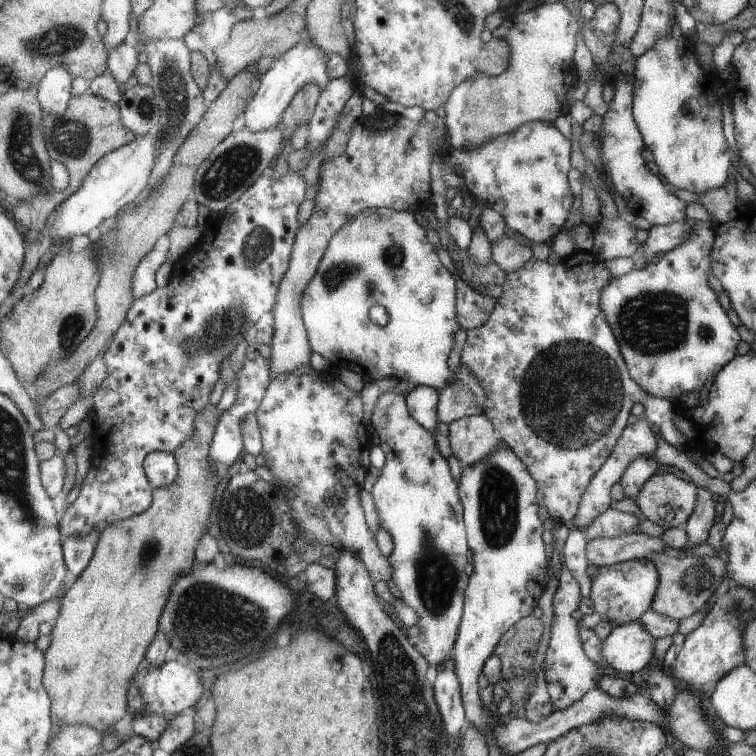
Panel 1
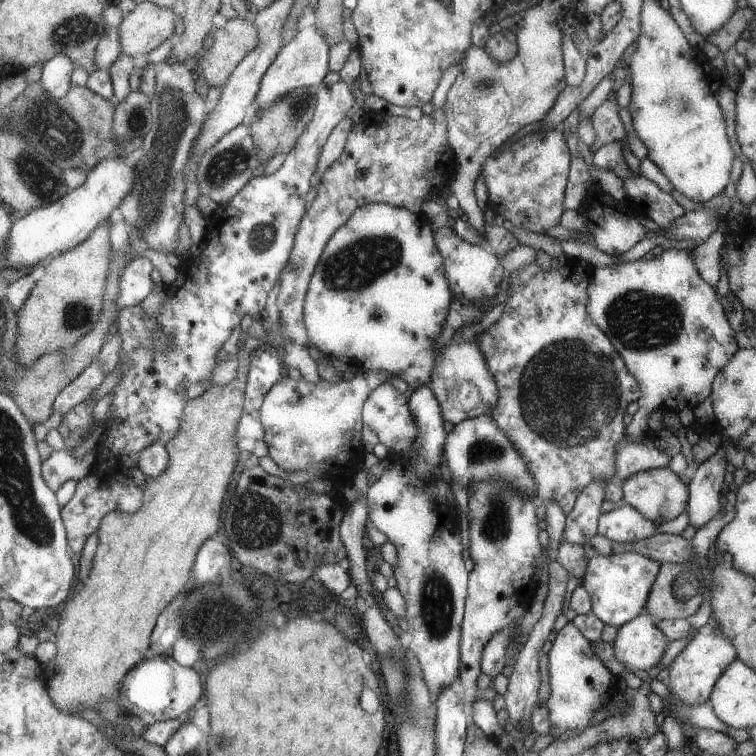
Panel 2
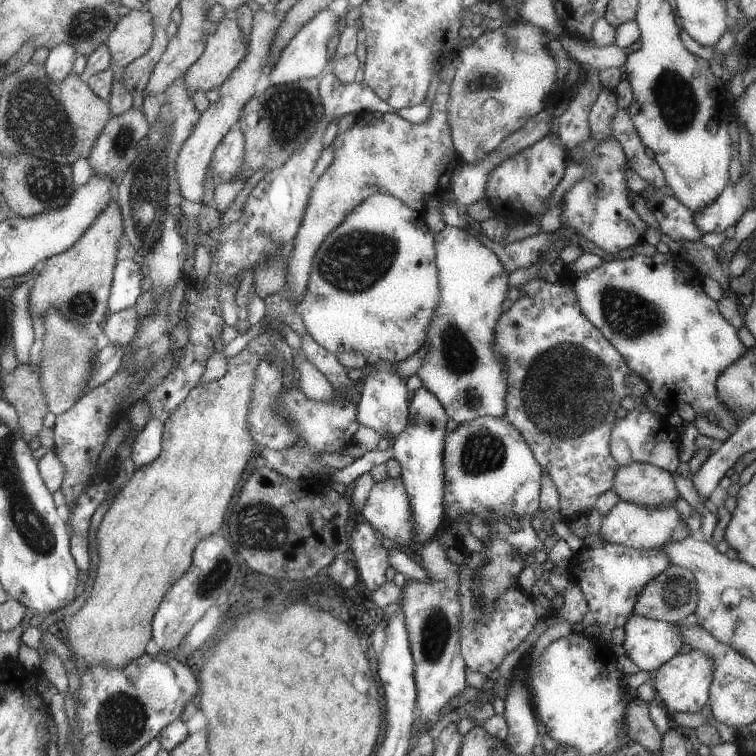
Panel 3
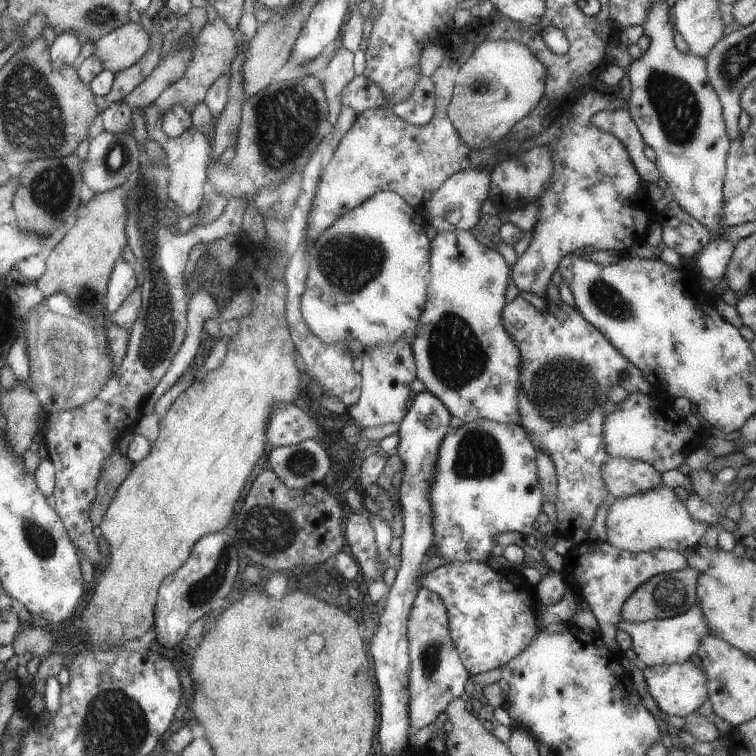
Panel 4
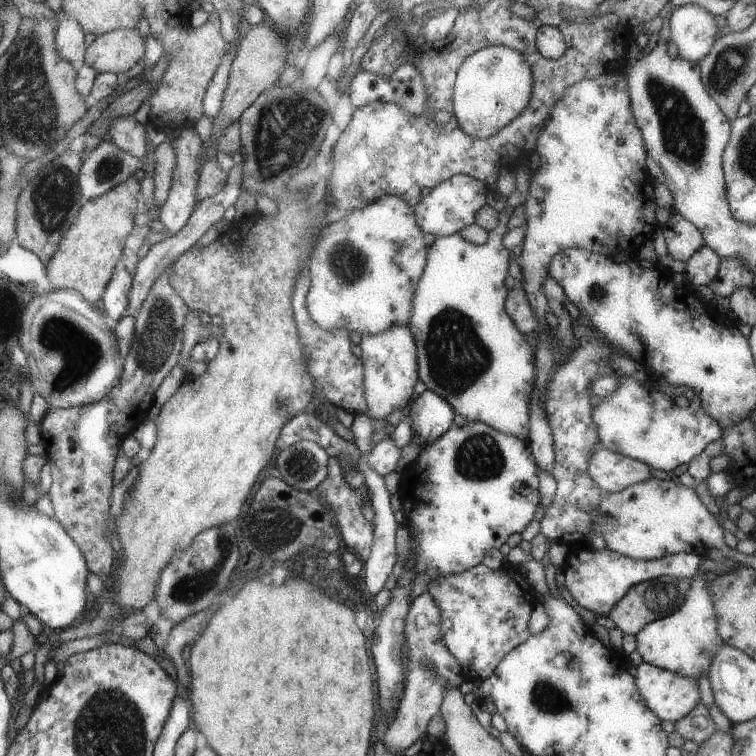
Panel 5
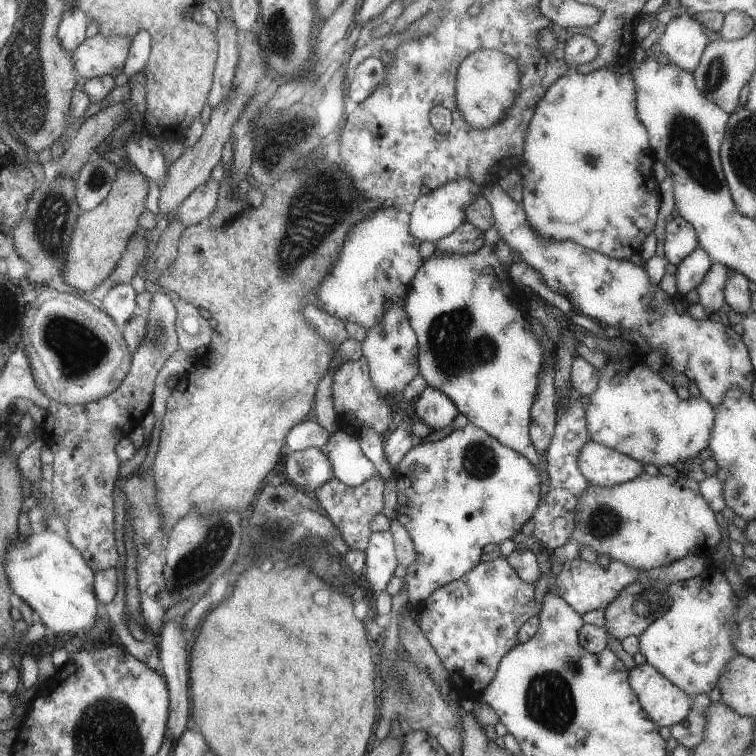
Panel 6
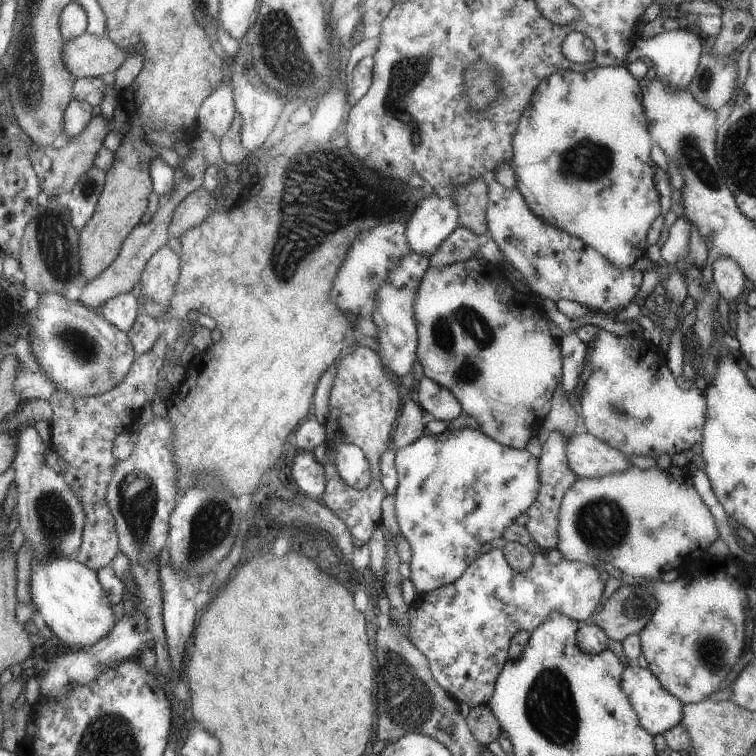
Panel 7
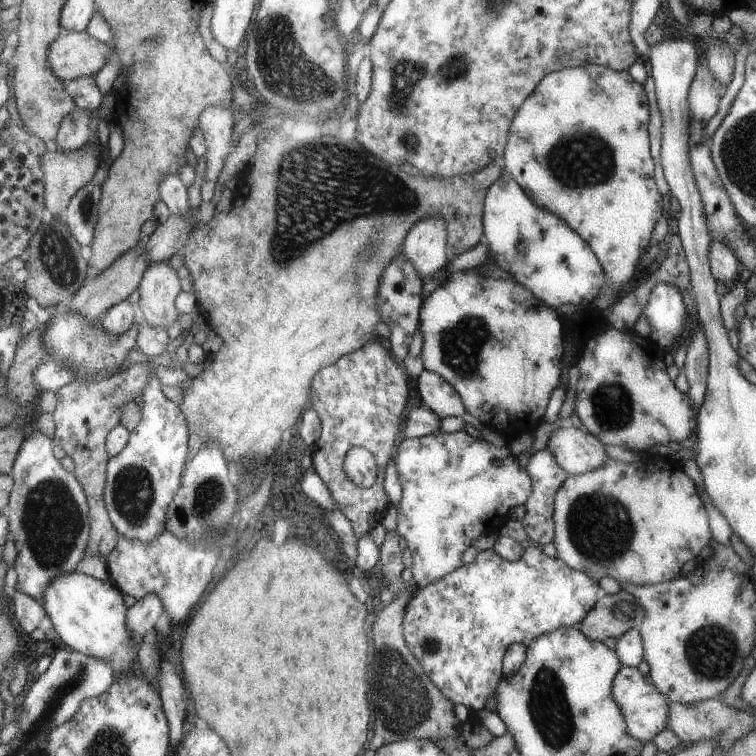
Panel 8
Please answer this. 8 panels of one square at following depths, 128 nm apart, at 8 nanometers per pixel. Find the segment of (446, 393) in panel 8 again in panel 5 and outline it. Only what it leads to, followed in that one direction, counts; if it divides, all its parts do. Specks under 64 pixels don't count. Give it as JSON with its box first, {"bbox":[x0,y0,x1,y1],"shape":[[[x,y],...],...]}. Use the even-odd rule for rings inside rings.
{"bbox":[406,389,454,444],"shape":[[[425,389],[411,402],[406,414],[411,418],[411,428],[421,444],[431,444],[453,426],[454,410],[438,394]]]}

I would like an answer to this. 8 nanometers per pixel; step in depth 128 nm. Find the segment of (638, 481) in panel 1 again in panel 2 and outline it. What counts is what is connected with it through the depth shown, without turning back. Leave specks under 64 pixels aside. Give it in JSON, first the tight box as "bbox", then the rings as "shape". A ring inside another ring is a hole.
{"bbox":[614,438,669,484],"shape":[[[646,438],[640,441],[623,440],[623,446],[617,450],[614,480],[619,484],[631,475],[647,469],[658,469],[667,466],[669,457],[657,450]]]}

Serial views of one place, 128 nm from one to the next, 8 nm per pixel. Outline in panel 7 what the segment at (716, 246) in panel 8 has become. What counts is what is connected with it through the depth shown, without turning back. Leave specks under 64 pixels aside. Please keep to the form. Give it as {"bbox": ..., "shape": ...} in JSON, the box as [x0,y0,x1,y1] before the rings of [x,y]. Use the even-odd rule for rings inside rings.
{"bbox":[711,257,745,302],"shape":[[[727,257],[716,258],[712,264],[711,276],[717,294],[727,302],[733,302],[741,296],[745,278],[733,260]]]}

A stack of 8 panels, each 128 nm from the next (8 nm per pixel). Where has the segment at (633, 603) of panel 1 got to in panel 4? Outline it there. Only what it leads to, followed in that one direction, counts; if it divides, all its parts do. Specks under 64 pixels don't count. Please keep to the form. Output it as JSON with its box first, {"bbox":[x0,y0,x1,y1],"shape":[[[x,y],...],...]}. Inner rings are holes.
{"bbox":[562,540,687,650],"shape":[[[590,540],[572,545],[562,556],[562,572],[567,586],[586,602],[598,623],[599,633],[609,650],[617,648],[614,634],[617,623],[622,619],[621,605],[625,599],[648,578],[659,573],[670,573],[687,567],[686,558],[679,551],[659,549],[630,553],[619,550],[607,542]]]}

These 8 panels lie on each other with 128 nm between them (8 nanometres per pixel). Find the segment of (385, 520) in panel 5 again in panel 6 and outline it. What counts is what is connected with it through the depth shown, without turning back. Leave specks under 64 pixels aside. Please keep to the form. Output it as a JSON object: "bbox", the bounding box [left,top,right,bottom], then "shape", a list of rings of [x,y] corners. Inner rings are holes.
{"bbox":[320,430,397,594],"shape":[[[337,430],[320,449],[331,463],[334,477],[348,487],[359,486],[376,474],[374,464],[363,454],[355,434]],[[388,531],[372,532],[369,546],[365,552],[365,578],[375,594],[385,589],[397,566],[396,554],[391,533]]]}

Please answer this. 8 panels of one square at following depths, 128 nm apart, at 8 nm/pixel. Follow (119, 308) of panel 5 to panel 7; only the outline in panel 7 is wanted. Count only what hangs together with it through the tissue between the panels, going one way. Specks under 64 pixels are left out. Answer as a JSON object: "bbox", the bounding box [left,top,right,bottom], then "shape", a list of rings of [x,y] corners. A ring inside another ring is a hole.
{"bbox":[98,292,141,332],"shape":[[[130,292],[118,294],[99,306],[98,312],[113,326],[126,332],[133,324],[136,315],[141,312],[141,308],[139,308],[135,299],[135,296]]]}

